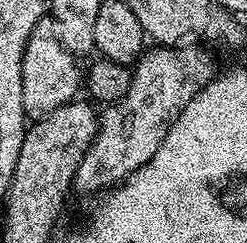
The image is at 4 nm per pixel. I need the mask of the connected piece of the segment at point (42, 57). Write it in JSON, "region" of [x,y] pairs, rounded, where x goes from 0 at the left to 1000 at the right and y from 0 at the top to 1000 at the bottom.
{"region":[[[198,70],[162,82],[105,169],[105,210],[89,251],[89,325],[97,329],[97,444],[109,490],[150,494],[227,461],[259,428],[304,416],[340,354],[340,288],[312,272],[304,226],[275,218],[231,136],[211,119]]]}

